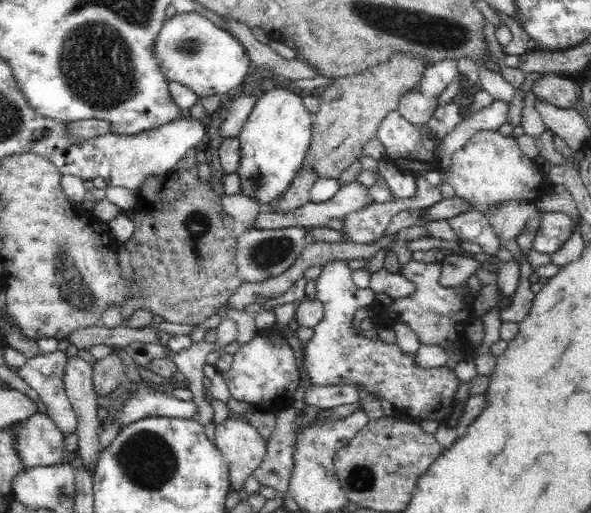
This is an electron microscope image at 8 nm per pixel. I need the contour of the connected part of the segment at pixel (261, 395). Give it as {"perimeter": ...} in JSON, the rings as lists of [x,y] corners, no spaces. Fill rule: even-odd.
{"perimeter":[[[277,335],[255,337],[253,341],[241,345],[241,349],[233,355],[231,369],[217,375],[223,375],[233,399],[245,401],[247,405],[253,405],[255,409],[261,409],[265,413],[275,413],[275,415],[291,407],[293,393],[299,385],[299,373],[297,373],[293,351]]]}

